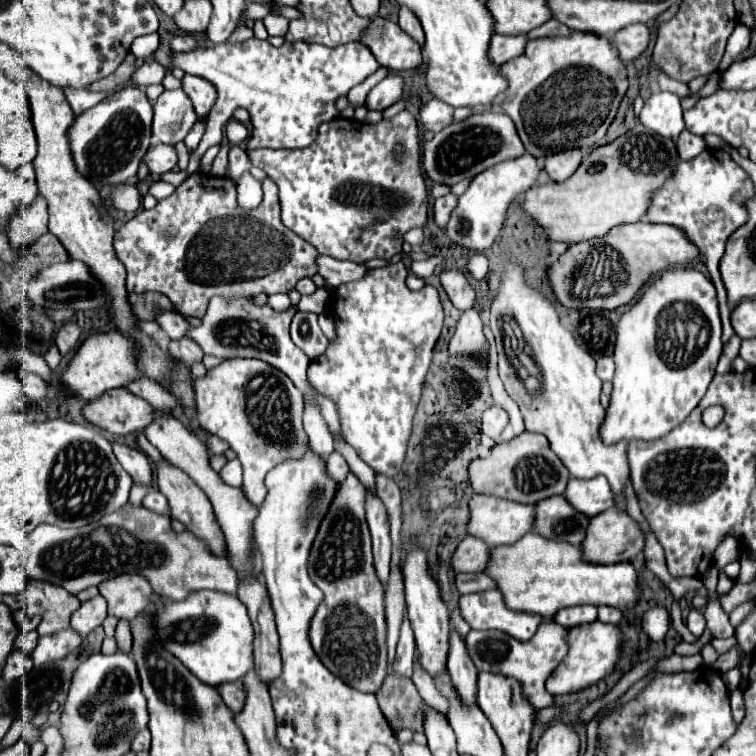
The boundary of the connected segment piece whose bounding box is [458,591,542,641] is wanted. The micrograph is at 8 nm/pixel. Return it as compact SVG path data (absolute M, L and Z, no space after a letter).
M482 591L472 595L462 595L458 601L462 619L472 629L498 629L512 635L518 641L528 641L542 623L540 615L520 613L504 607L502 595L498 591Z

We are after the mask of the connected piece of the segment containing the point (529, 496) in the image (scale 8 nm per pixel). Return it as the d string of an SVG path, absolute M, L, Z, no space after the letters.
M524 431L510 441L496 441L488 457L476 457L468 465L468 481L474 493L496 495L528 505L564 493L568 479L570 473L562 465L562 461L556 455L552 455L548 439L530 431Z

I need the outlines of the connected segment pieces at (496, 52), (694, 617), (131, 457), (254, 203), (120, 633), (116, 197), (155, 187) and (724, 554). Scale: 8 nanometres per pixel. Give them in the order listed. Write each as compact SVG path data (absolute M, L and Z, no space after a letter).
M492 35L488 55L492 63L506 63L524 53L526 37L524 35Z
M690 611L686 625L688 625L688 629L690 629L690 633L692 633L694 637L700 637L700 635L704 633L704 627L706 627L704 615L698 613L698 611Z
M112 443L112 447L114 447L116 459L126 469L126 473L132 477L132 481L138 485L150 487L152 485L152 467L150 467L148 457L136 447L120 445L120 443Z
M244 171L236 185L238 185L238 203L244 209L254 209L262 203L262 185L250 175L250 171Z
M118 621L118 627L116 627L116 643L118 643L118 651L130 653L130 649L132 649L132 633L130 633L128 621Z
M118 185L116 191L112 193L112 205L118 211L124 211L124 213L132 211L134 213L140 207L138 189L134 185Z
M153 182L150 185L148 193L155 197L158 201L170 196L176 187L167 182Z
M728 537L728 541L724 541L724 545L718 547L718 551L716 551L716 557L714 557L716 559L716 567L724 569L724 565L728 565L730 561L734 561L738 557L740 557L740 545L738 545L736 539Z

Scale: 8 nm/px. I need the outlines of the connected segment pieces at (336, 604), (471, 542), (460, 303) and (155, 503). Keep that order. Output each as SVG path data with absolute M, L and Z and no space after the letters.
M348 473L346 481L340 483L338 493L328 509L328 515L320 525L314 547L310 551L308 571L310 579L324 593L324 601L320 603L310 625L310 641L316 655L322 659L324 667L336 677L340 677L346 685L360 689L364 693L378 693L378 689L386 679L386 665L388 665L384 587L380 587L380 579L376 579L376 569L372 567L372 543L370 543L368 523L364 517L364 485L358 481L354 473Z
M464 537L464 541L460 541L460 545L452 555L452 569L454 573L484 571L488 557L490 557L490 547L484 541L476 537Z
M444 269L440 273L440 282L456 309L466 311L474 305L476 294L468 281L468 275L462 269Z
M152 489L144 497L144 507L154 511L154 513L158 513L158 515L168 515L168 501L166 501L166 497L158 489Z

